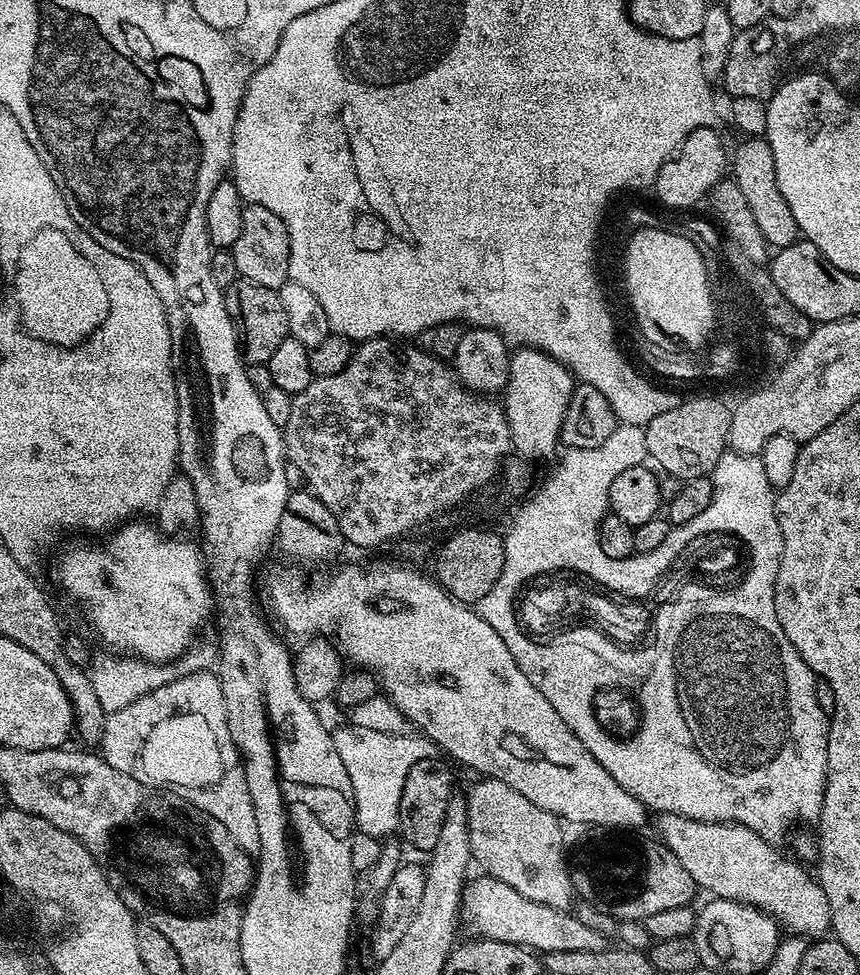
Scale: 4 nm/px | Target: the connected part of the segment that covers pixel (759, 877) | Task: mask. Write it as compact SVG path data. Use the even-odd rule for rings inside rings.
M661 812L655 818L657 819L656 832L660 835L659 843L669 848L674 858L678 858L678 862L682 862L690 878L694 878L697 889L704 891L705 888L706 891L712 892L708 894L721 900L736 900L740 904L760 908L771 916L781 929L797 936L820 938L831 929L830 902L826 902L826 894L822 890L819 879L808 880L808 874L802 868L804 866L795 859L787 860L776 849L779 847L775 843L762 839L754 830L741 824L731 822L711 824L705 820L691 820L669 812Z

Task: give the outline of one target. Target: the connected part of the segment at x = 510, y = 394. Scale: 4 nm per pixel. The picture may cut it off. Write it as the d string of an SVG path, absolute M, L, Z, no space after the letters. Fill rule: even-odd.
M516 348L509 355L508 385L502 393L502 407L510 426L512 447L525 456L521 456L525 461L551 461L557 455L562 422L573 387L572 373L550 354L539 352L536 348Z

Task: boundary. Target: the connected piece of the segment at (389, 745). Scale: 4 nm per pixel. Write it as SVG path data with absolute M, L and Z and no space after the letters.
M355 726L347 727L335 729L334 739L342 766L346 766L346 774L350 774L354 790L355 827L371 836L388 838L400 826L400 803L402 786L406 786L406 774L410 774L410 766L414 766L414 762L428 757L428 744L432 739L423 734L408 736L404 732L383 733Z

